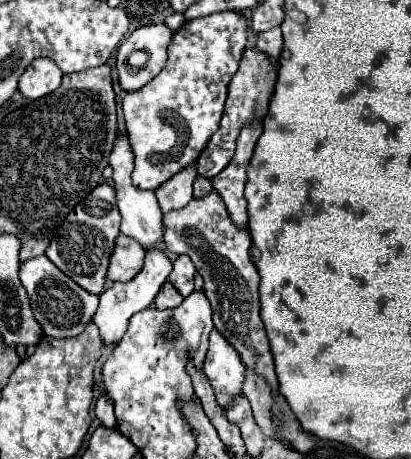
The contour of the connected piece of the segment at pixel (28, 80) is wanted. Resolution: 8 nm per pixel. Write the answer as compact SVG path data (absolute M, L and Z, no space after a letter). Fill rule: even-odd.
M34 59L20 75L18 91L26 99L40 99L60 87L62 71L50 59Z

